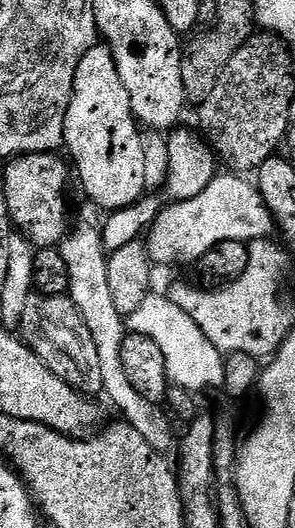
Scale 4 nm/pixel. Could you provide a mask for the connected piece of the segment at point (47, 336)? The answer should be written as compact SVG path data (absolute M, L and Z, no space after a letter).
M32 294L28 298L26 315L22 318L20 336L38 355L40 362L44 362L44 366L48 366L52 374L56 374L56 378L68 382L68 386L83 394L102 392L100 354L96 351L96 342L92 342L92 334L88 331L80 310L76 310L76 306L70 301L69 295Z

